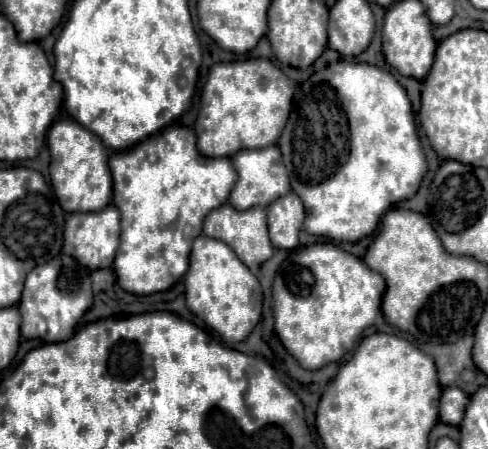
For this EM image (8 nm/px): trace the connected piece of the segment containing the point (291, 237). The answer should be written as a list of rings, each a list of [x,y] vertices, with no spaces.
[[[295,192],[277,198],[267,208],[269,238],[275,248],[295,250],[299,246],[299,230],[305,218],[305,206]]]

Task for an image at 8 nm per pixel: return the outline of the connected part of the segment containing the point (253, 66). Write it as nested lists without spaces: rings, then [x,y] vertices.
[[[267,58],[215,64],[203,86],[201,112],[195,122],[199,152],[213,158],[231,158],[239,150],[275,144],[291,112],[293,90],[293,80]]]

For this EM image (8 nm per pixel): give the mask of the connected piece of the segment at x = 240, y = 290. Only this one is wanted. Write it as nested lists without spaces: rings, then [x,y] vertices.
[[[203,234],[193,240],[189,260],[189,270],[185,274],[187,308],[207,326],[217,330],[225,342],[243,342],[261,318],[263,290],[259,280],[243,262],[239,262],[239,258],[235,258],[235,252],[225,242]]]

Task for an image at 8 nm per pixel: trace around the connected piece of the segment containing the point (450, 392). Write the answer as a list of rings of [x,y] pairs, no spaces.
[[[445,388],[439,402],[439,420],[449,426],[459,426],[469,396],[459,388]]]

